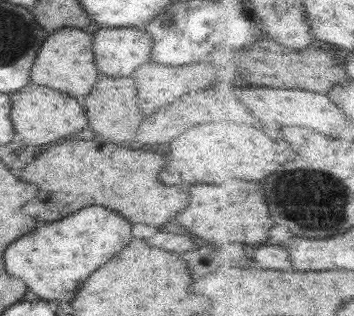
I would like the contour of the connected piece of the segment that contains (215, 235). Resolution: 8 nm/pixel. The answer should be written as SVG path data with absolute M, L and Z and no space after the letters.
M234 180L218 186L196 184L190 190L190 204L176 216L176 220L186 226L198 238L214 242L246 242L264 244L270 238L274 220L270 218L270 208L264 198L264 188L256 182Z

